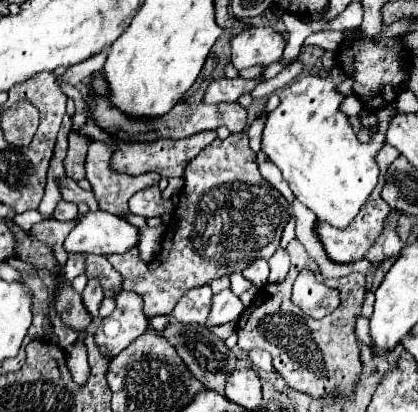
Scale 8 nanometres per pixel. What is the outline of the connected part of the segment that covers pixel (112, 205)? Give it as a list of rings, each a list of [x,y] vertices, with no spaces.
[[[91,140],[87,158],[85,158],[85,174],[93,188],[93,194],[99,202],[101,210],[107,210],[111,214],[127,214],[127,200],[149,186],[159,184],[161,176],[155,172],[147,172],[141,176],[125,176],[115,174],[110,168],[111,156],[114,149],[107,142]]]

